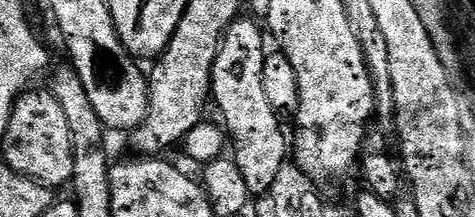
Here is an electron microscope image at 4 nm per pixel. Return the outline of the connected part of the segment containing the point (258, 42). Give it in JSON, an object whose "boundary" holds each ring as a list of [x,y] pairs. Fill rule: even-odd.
{"boundary":[[[241,19],[224,32],[224,42],[212,68],[211,95],[214,105],[224,116],[222,125],[230,138],[230,149],[233,149],[231,152],[238,163],[238,171],[242,171],[248,192],[256,199],[276,189],[274,187],[284,169],[284,160],[290,157],[290,141],[284,138],[284,129],[280,126],[281,114],[270,103],[262,83],[266,33],[261,26],[260,29],[254,22]]]}

